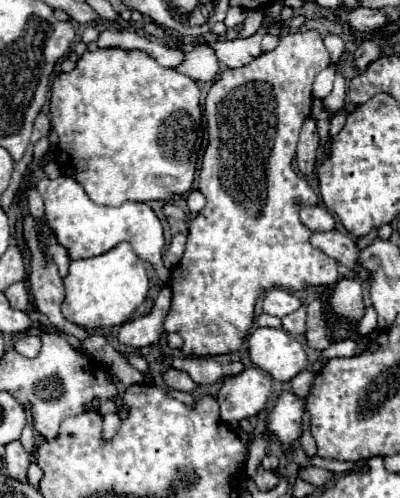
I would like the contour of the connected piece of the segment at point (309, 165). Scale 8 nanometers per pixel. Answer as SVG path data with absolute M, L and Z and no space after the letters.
M306 118L302 132L300 132L298 154L296 154L296 162L298 162L298 168L302 174L306 174L306 176L314 174L314 166L318 160L318 148L320 148L320 136L318 136L318 128L316 128L316 120Z

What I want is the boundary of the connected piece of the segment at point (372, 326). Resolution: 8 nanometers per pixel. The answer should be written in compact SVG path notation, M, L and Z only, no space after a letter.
M371 306L366 309L366 312L358 326L357 336L366 336L377 328L377 313Z

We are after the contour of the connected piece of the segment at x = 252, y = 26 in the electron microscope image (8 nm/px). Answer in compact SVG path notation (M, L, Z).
M248 10L248 16L246 16L246 20L238 32L238 38L250 38L252 34L256 34L256 30L262 24L262 18L264 18L262 10Z

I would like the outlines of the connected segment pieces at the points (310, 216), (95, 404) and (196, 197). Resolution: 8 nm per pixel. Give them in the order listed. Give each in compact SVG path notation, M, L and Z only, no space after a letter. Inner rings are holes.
M298 204L298 216L304 226L308 226L312 232L324 232L324 230L334 230L334 218L332 214L322 208L322 206L304 206Z
M94 398L94 400L90 402L90 406L92 410L98 410L102 416L108 414L108 412L116 412L116 410L118 410L112 400L100 400L100 398Z
M192 190L186 202L188 202L188 210L190 210L192 214L198 214L198 212L204 208L204 202L206 202L206 200L204 200L204 196L202 196L198 190Z

